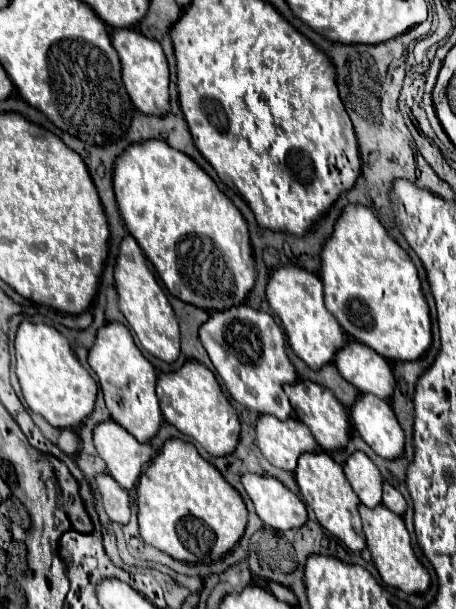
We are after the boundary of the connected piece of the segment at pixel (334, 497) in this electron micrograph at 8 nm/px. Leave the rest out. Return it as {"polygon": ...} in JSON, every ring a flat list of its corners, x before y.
{"polygon":[[305,452,299,456,297,468,295,468,295,482,299,486,301,496,313,508,323,528,327,528,333,536,343,540,345,546,351,550,365,548,365,534,361,530,361,518,357,512,359,498,355,496,349,480,345,478,341,464,337,464,327,452]]}

